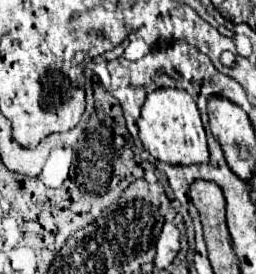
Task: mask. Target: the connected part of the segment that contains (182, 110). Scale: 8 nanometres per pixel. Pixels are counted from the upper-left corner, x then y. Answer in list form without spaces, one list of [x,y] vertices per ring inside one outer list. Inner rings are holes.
[[[157,89],[149,93],[137,121],[143,147],[159,161],[169,165],[201,165],[209,161],[207,137],[199,117],[199,109],[183,89]]]

